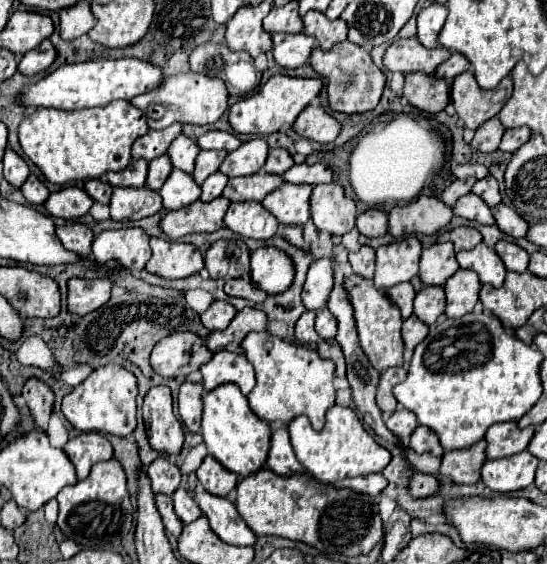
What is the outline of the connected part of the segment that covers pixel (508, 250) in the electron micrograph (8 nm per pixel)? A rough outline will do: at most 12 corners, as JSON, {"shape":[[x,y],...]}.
{"shape":[[511,241],[495,245],[507,271],[527,271],[529,253]]}

